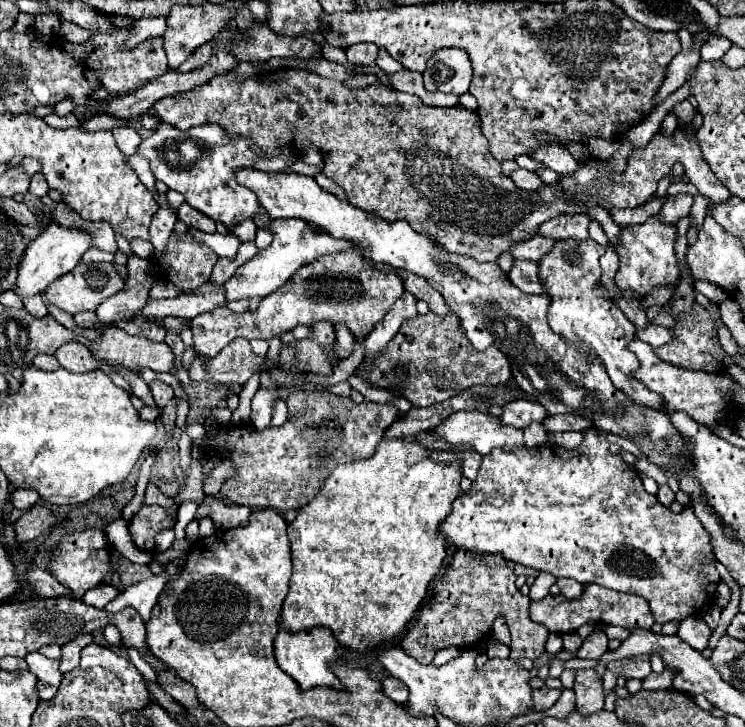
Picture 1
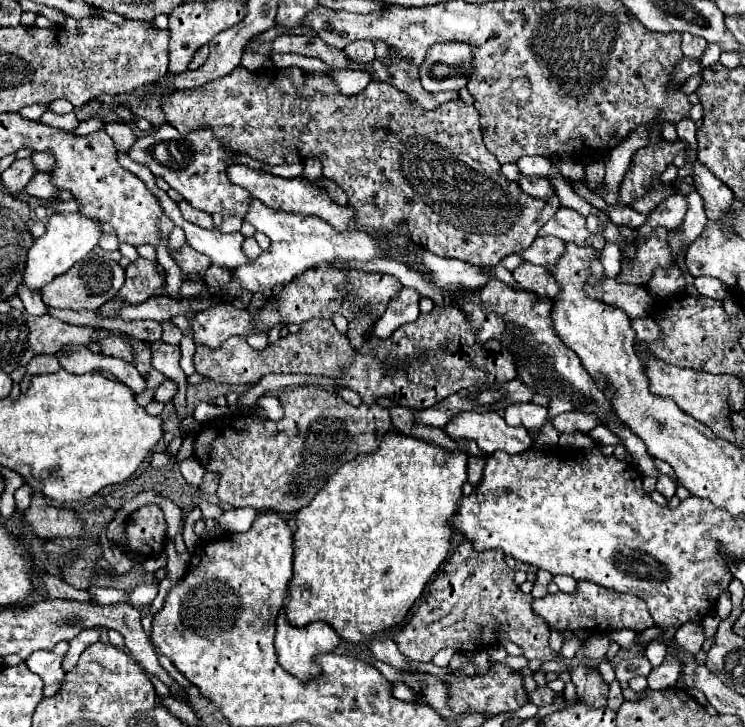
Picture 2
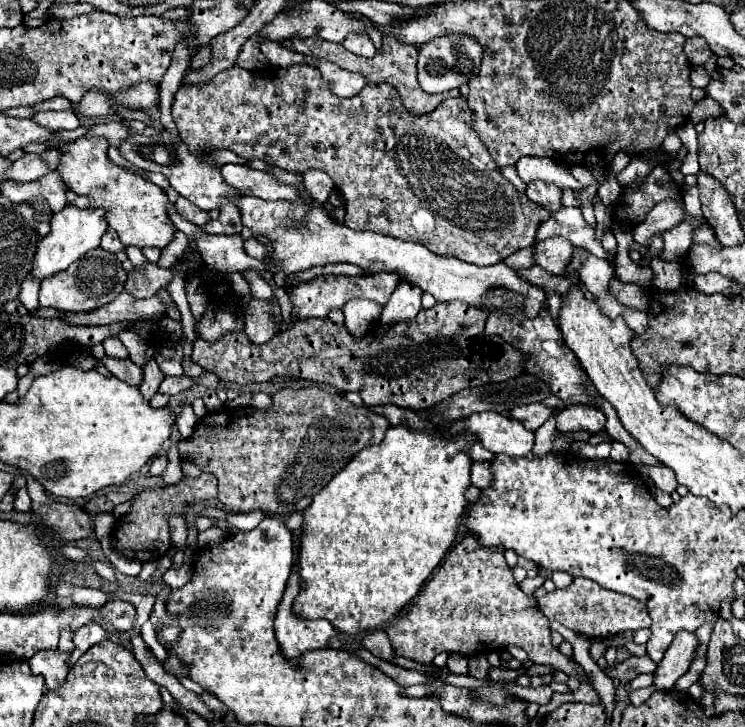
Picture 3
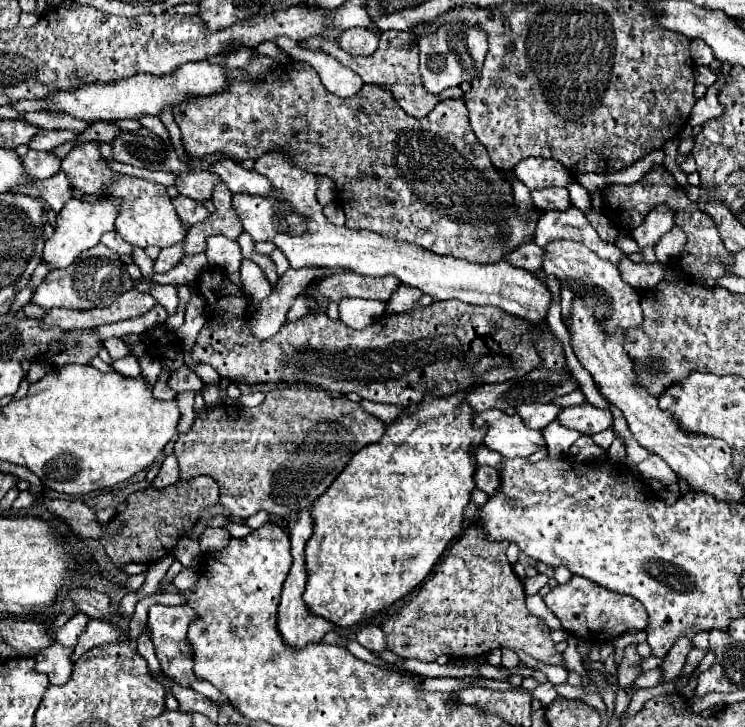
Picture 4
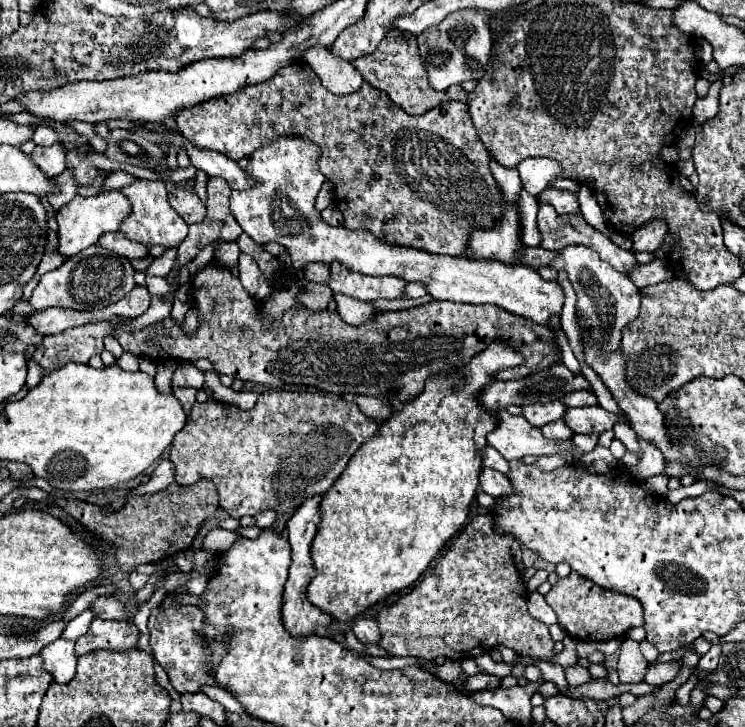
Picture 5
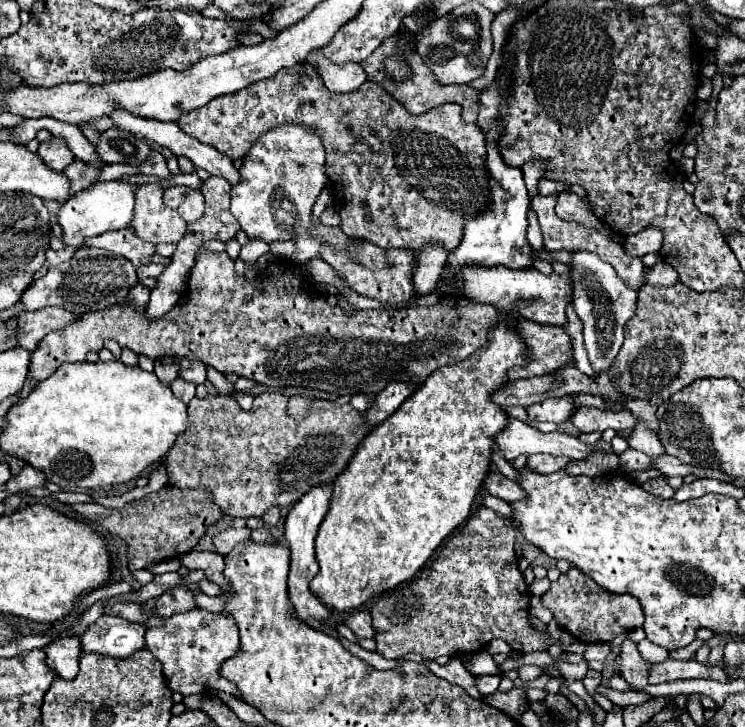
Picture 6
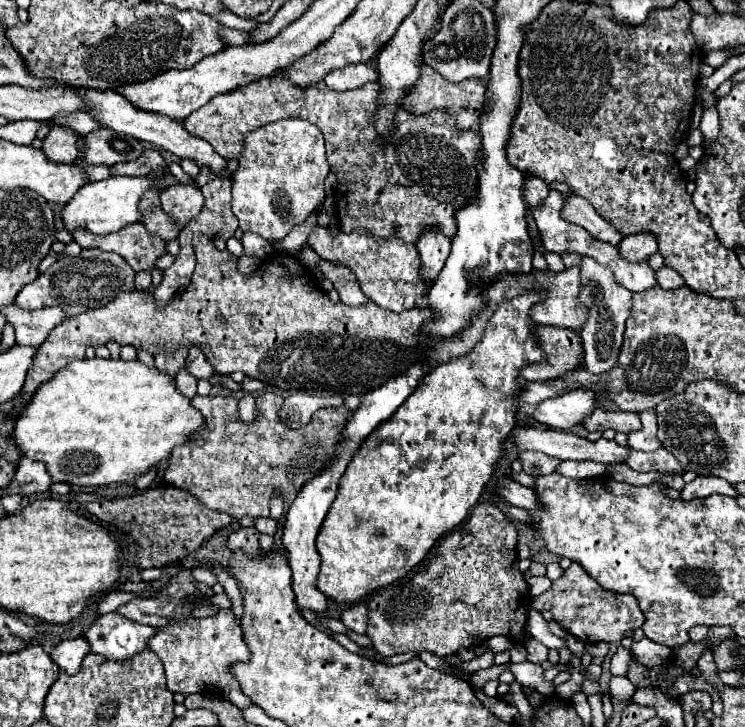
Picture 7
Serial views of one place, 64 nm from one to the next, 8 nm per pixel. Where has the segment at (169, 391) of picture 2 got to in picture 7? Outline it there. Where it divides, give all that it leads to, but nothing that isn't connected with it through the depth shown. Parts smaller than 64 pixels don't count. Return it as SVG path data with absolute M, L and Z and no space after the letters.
M192 346L192 350L190 350L186 362L188 362L190 374L196 376L198 380L200 380L200 378L210 378L210 376L216 372L216 370L210 366L210 362L206 360L204 352L202 352L198 346Z

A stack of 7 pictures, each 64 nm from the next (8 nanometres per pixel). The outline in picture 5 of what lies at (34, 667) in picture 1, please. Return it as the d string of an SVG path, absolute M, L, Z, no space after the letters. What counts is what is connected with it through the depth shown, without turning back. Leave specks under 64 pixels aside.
M58 638L44 646L40 656L44 660L44 670L54 676L54 682L66 684L76 676L76 652L72 640Z

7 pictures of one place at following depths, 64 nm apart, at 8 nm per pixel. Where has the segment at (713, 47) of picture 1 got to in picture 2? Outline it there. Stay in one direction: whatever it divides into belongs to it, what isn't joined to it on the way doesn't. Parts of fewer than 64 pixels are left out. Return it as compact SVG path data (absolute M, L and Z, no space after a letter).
M708 46L700 64L702 64L702 68L710 68L712 64L718 62L718 58L720 58L720 46Z

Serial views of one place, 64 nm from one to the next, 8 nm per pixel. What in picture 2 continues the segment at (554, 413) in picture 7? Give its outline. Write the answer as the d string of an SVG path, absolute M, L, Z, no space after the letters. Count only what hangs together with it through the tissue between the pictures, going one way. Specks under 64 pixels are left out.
M528 402L528 404L512 404L508 406L504 420L510 426L526 426L526 430L538 430L544 426L544 418L548 416L548 408Z

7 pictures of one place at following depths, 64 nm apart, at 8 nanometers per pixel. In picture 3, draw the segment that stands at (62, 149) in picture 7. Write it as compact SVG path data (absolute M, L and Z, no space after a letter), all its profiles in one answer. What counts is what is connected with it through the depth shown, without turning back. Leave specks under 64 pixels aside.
M24 154L20 160L14 162L10 180L14 182L32 182L36 178L42 178L50 172L48 164L38 154Z

